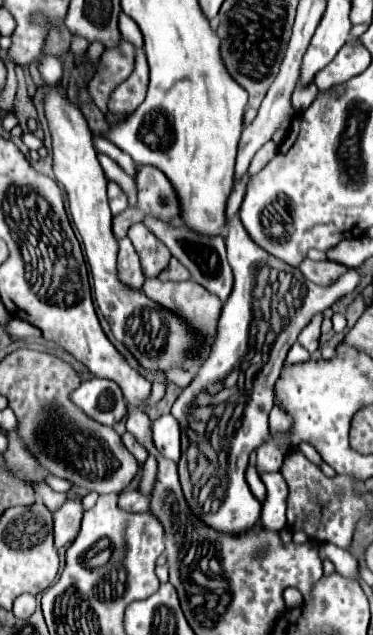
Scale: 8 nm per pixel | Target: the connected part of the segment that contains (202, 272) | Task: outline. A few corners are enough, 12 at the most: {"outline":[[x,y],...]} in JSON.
{"outline":[[142,223],[220,301],[232,291],[222,235]]}

